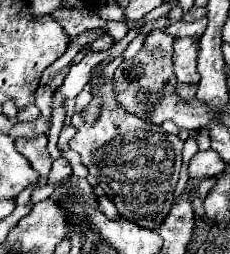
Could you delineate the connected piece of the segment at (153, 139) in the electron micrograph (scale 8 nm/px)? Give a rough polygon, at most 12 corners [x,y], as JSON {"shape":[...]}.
{"shape":[[113,80],[75,150],[121,216],[157,228],[175,200],[183,142],[127,114]]}

